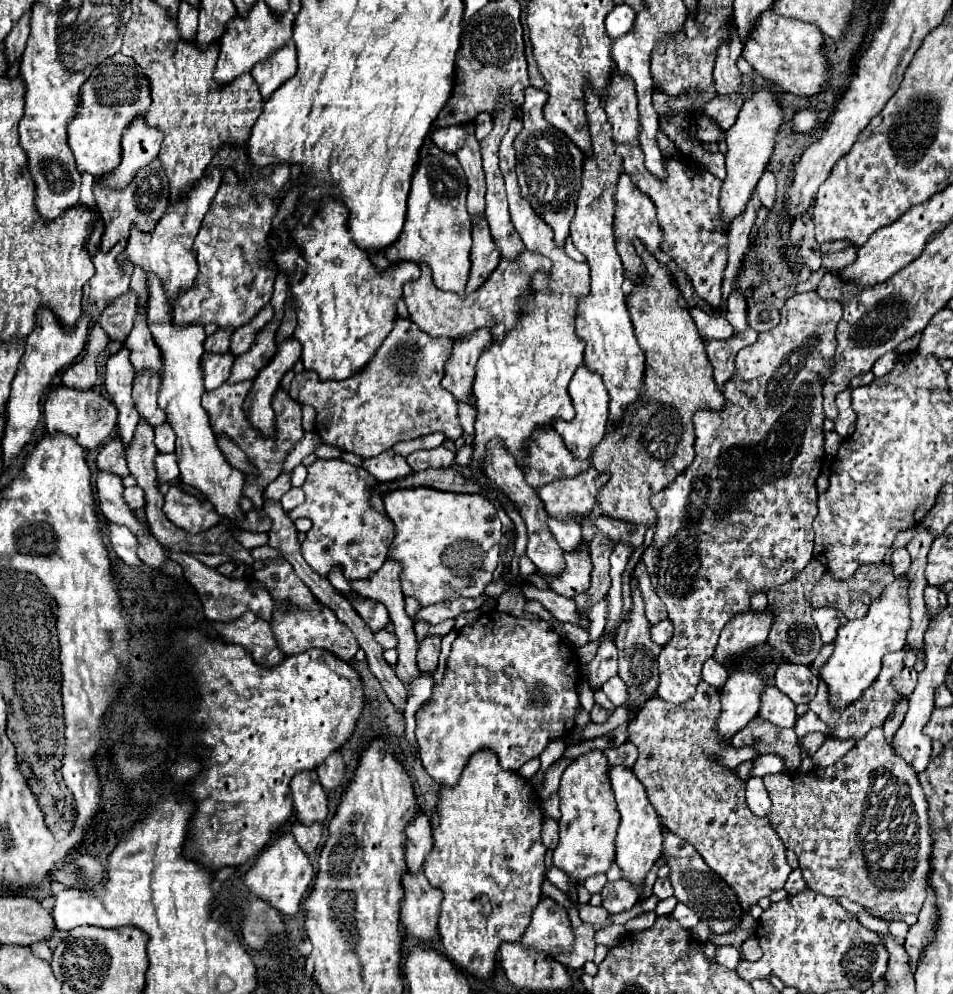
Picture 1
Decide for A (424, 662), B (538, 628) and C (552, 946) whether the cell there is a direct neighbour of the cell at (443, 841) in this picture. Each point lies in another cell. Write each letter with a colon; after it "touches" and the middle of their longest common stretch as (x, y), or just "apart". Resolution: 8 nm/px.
A: apart
B: touches (470, 759)
C: touches (530, 918)

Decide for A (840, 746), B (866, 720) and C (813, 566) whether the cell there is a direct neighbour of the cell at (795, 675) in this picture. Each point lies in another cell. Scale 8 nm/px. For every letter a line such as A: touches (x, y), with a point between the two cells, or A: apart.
A: apart
B: touches (816, 691)
C: touches (797, 663)

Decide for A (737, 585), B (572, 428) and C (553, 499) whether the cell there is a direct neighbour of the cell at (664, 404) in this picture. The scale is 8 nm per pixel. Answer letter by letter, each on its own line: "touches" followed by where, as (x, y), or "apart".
A: touches (694, 454)
B: touches (600, 441)
C: touches (603, 484)

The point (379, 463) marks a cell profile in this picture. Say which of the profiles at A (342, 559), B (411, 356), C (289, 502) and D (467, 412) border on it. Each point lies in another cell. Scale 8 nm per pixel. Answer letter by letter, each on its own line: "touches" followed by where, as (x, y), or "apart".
A: touches (371, 473)
B: touches (377, 455)
C: apart
D: apart

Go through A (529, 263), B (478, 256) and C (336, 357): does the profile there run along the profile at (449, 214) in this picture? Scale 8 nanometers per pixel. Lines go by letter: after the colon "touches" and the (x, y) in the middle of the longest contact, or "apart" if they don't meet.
A: touches (438, 287)
B: touches (468, 257)
C: touches (392, 265)

